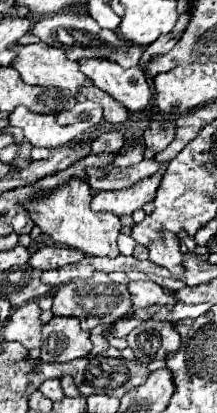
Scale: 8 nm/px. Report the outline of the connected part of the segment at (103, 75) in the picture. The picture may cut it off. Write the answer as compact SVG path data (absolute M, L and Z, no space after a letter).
M82 58L78 64L94 86L108 92L130 112L140 112L150 104L152 92L138 66L122 68L108 58Z

